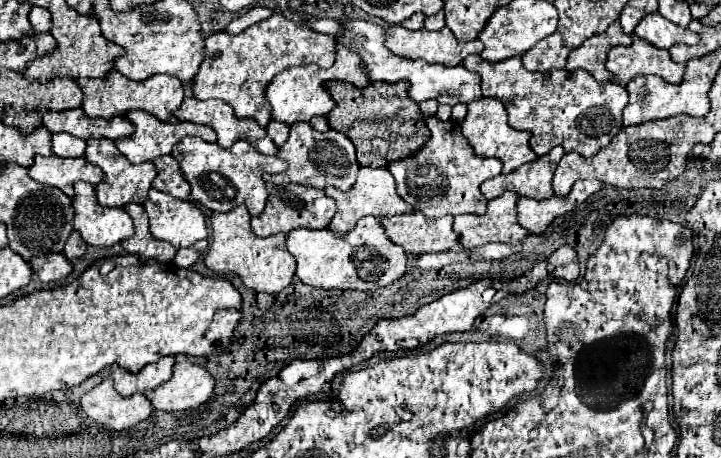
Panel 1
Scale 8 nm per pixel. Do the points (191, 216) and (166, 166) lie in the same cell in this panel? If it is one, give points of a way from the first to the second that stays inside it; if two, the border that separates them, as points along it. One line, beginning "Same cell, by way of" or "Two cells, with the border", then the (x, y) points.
Two cells, with the border (152, 189), (159, 190), (159, 192), (164, 192), (169, 196), (173, 196), (173, 198), (178, 198), (181, 200), (190, 199)

